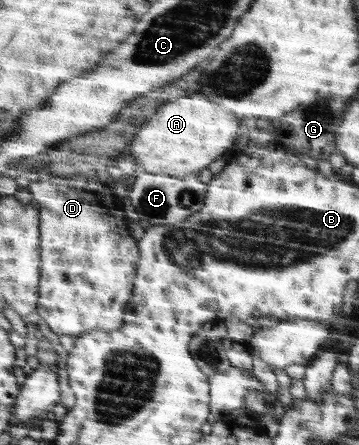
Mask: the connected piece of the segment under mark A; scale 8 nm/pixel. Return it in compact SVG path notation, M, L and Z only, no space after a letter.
M193 92L186 97L163 103L139 129L139 135L130 143L137 167L145 173L165 173L173 177L197 174L223 155L237 139L239 121L231 111Z

